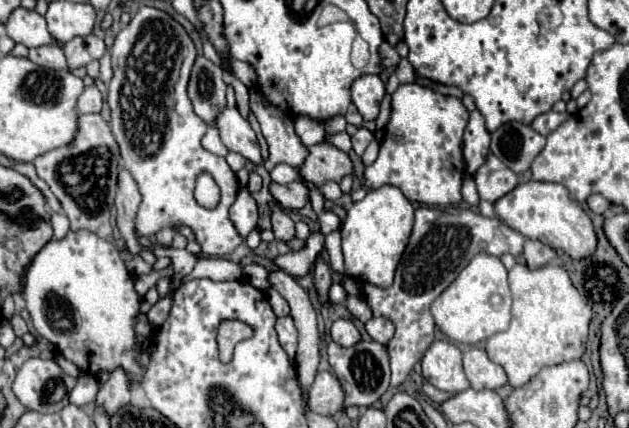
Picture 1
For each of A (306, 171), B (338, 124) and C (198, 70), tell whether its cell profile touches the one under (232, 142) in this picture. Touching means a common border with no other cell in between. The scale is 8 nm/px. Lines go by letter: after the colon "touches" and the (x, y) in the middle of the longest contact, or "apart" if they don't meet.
A: apart
B: apart
C: touches (219, 114)

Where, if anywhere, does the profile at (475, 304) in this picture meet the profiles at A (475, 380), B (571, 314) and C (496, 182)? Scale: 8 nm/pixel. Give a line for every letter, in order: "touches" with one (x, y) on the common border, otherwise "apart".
A: touches (474, 345)
B: touches (510, 310)
C: apart

